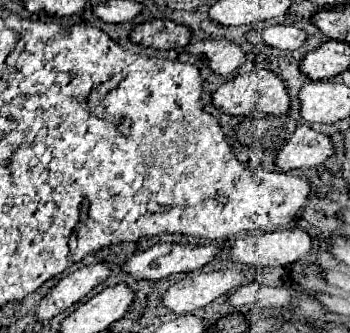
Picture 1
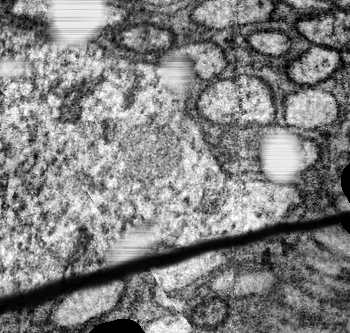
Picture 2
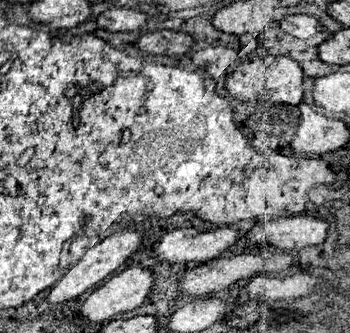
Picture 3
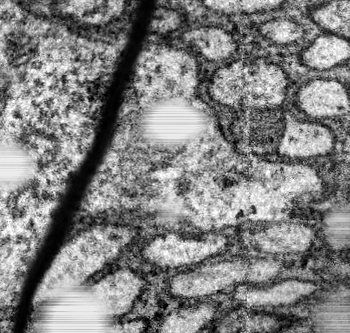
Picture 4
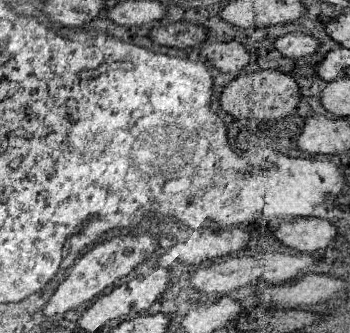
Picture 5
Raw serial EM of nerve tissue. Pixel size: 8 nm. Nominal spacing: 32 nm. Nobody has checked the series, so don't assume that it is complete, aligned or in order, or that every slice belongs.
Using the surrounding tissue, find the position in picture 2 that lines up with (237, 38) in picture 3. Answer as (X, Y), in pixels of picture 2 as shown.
(223, 31)

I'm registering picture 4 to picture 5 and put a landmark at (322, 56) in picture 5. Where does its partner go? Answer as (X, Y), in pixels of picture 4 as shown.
(313, 43)

